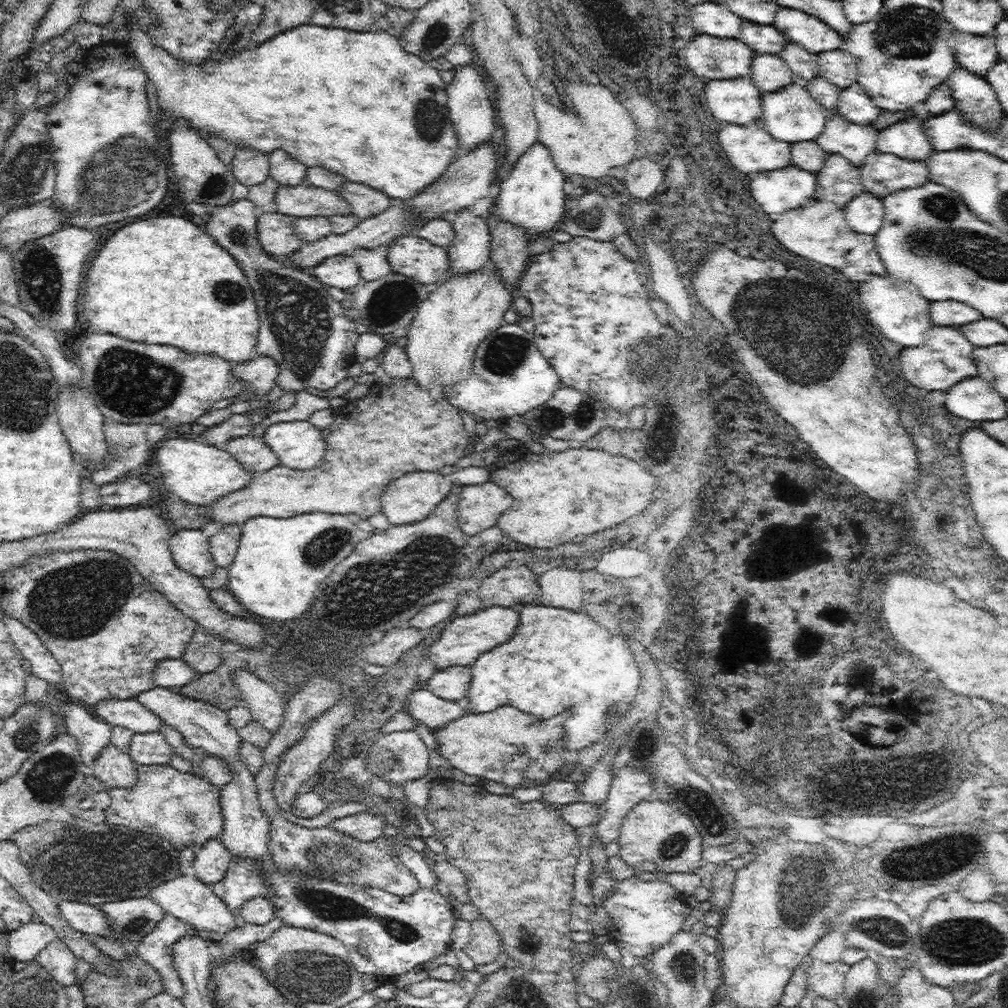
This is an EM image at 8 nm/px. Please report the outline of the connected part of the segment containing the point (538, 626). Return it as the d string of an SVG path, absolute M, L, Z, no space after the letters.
M540 601L525 603L522 610L519 612L519 621L517 628L514 629L513 636L509 638L509 641L495 646L490 652L480 655L478 660L471 665L471 672L472 682L470 684L469 694L467 695L470 699L468 706L470 712L474 714L489 713L499 706L512 705L526 713L534 715L534 717L540 717L541 720L548 720L548 718L552 718L554 715L560 713L570 713L569 721L565 723L565 745L567 746L567 750L578 750L582 747L592 745L596 741L604 740L606 734L608 734L608 730L612 728L612 724L616 724L619 719L624 716L625 712L628 710L629 704L636 698L641 677L638 666L634 661L631 648L622 636L612 634L606 628L600 627L586 614L570 609L546 606Z

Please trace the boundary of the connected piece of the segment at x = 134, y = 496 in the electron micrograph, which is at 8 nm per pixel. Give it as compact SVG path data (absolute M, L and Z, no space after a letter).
M132 476L122 482L99 485L99 492L103 500L103 507L123 509L132 505L144 504L152 494L152 486L148 482L142 482L140 476Z

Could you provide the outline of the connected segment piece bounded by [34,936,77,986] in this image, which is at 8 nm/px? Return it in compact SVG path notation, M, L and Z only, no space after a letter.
M56 937L35 958L56 981L65 986L76 984L76 955L62 940Z

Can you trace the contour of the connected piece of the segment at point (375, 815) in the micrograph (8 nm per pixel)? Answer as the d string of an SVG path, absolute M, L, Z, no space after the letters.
M366 811L334 819L330 827L357 839L370 842L383 835L382 832L386 825L384 816L377 811Z

